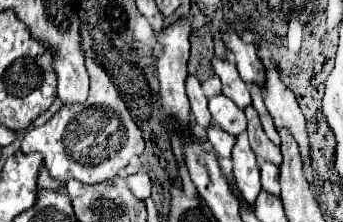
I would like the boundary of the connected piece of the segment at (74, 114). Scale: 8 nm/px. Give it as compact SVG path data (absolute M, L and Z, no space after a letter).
M92 59L86 61L86 69L90 75L90 95L86 103L76 103L76 105L62 105L62 109L42 127L32 127L26 137L22 139L22 151L38 151L44 155L46 163L44 167L50 171L50 175L58 181L70 181L76 179L80 183L100 183L110 177L114 177L122 167L128 165L128 161L134 155L142 155L144 151L144 139L136 123L132 121L126 105L122 103L116 87L112 85L108 73L96 65Z

